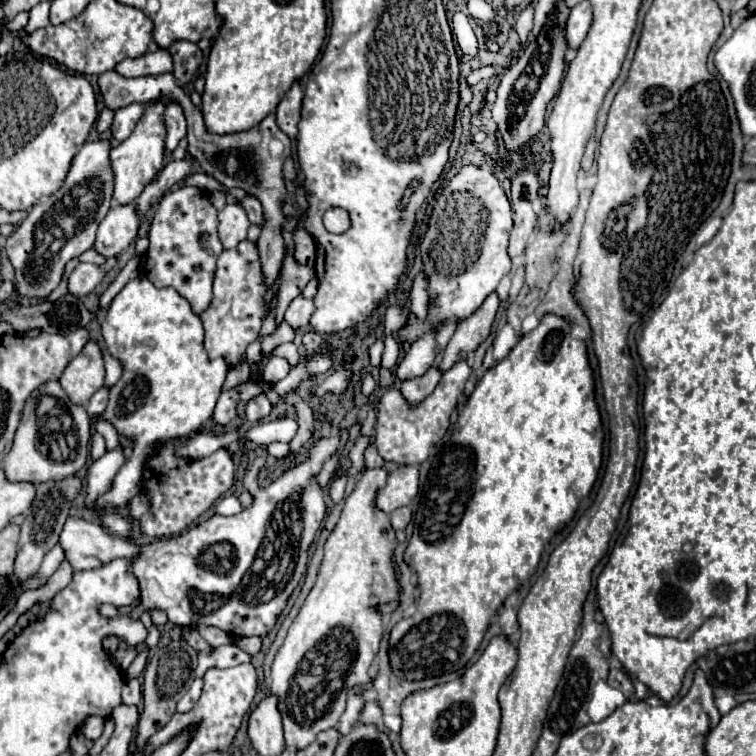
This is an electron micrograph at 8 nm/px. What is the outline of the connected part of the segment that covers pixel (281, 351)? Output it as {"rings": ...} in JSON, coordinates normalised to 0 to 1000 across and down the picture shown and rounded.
{"rings":[[[368,458],[357,471],[370,471],[370,474],[378,474],[386,484],[392,484],[394,481],[394,476],[397,476],[397,468],[394,468],[394,463],[392,463],[392,458]]]}

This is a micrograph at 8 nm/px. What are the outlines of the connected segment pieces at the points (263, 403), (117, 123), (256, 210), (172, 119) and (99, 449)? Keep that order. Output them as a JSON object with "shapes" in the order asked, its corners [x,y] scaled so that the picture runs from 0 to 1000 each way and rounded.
{"shapes":[[[[352,521],[333,526],[328,532],[328,537],[325,537],[328,558],[344,558],[344,556],[349,556],[357,548],[357,542],[360,542],[360,534],[357,534],[357,529],[354,529]]],[[[172,138],[172,140],[164,140],[161,146],[153,146],[151,164],[148,164],[148,185],[164,188],[175,177],[175,172],[180,169],[188,151],[190,151],[188,138]]],[[[325,259],[323,265],[317,265],[317,272],[325,278],[325,286],[333,296],[347,299],[347,270],[341,267],[341,262],[336,259]]],[[[233,135],[220,138],[217,167],[220,167],[220,196],[228,201],[235,193],[235,188],[246,180],[246,159],[241,143]]],[[[126,573],[122,575],[119,582],[119,604],[122,610],[128,608],[140,598],[140,586],[138,578]]]]}

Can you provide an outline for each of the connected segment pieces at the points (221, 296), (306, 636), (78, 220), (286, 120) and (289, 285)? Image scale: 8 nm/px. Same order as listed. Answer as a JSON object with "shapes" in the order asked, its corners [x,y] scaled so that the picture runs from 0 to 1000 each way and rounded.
{"shapes":[[[[320,317],[312,328],[296,331],[288,341],[288,357],[283,370],[283,394],[272,415],[267,415],[270,460],[275,474],[296,474],[302,484],[315,481],[325,471],[328,455],[344,444],[344,431],[352,418],[349,389],[354,378],[349,373],[341,325],[331,317]]],[[[484,619],[479,632],[471,638],[468,651],[458,659],[455,675],[450,680],[447,693],[429,720],[429,738],[421,754],[421,765],[407,791],[399,799],[399,807],[389,817],[376,852],[365,862],[357,886],[357,907],[354,918],[368,921],[368,939],[376,955],[376,979],[381,989],[405,989],[421,968],[442,963],[458,937],[460,913],[468,907],[492,907],[487,884],[500,865],[500,852],[505,844],[508,815],[500,810],[503,799],[521,796],[526,791],[526,767],[521,757],[521,728],[526,722],[521,701],[516,696],[516,685],[497,672],[497,653],[511,640],[513,624],[508,619]]],[[[127,185],[114,188],[98,206],[87,238],[79,251],[61,262],[53,262],[37,286],[8,317],[8,336],[21,360],[21,384],[29,394],[58,397],[79,376],[90,344],[111,336],[122,328],[127,302],[146,278],[146,188]]],[[[389,108],[386,116],[378,122],[378,127],[370,135],[370,143],[365,143],[365,156],[370,172],[376,172],[384,183],[392,183],[394,161],[397,161],[397,143],[399,143],[402,119],[397,108]]],[[[378,336],[376,349],[373,349],[373,370],[370,370],[370,384],[368,384],[368,426],[373,426],[376,413],[381,402],[399,389],[402,378],[418,365],[415,354],[399,352],[389,344],[389,339]]]]}

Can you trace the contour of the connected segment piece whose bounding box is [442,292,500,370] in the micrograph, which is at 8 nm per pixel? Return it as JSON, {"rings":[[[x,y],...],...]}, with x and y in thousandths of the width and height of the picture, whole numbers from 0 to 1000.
{"rings":[[[651,386],[622,421],[606,429],[601,444],[595,447],[585,468],[585,489],[593,489],[606,476],[616,476],[619,466],[627,466],[648,444],[648,434],[651,434],[656,410],[659,410],[659,399],[661,399],[659,389]]]}

